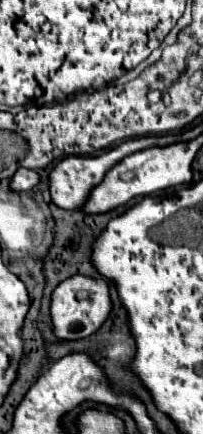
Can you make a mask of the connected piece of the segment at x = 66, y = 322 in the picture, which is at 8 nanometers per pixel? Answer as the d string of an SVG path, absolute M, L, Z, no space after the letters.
M75 274L67 280L63 280L51 300L51 318L55 326L55 334L65 340L79 340L89 334L93 334L101 324L109 318L113 310L111 294L109 294L109 284L105 278L91 278L83 274Z

